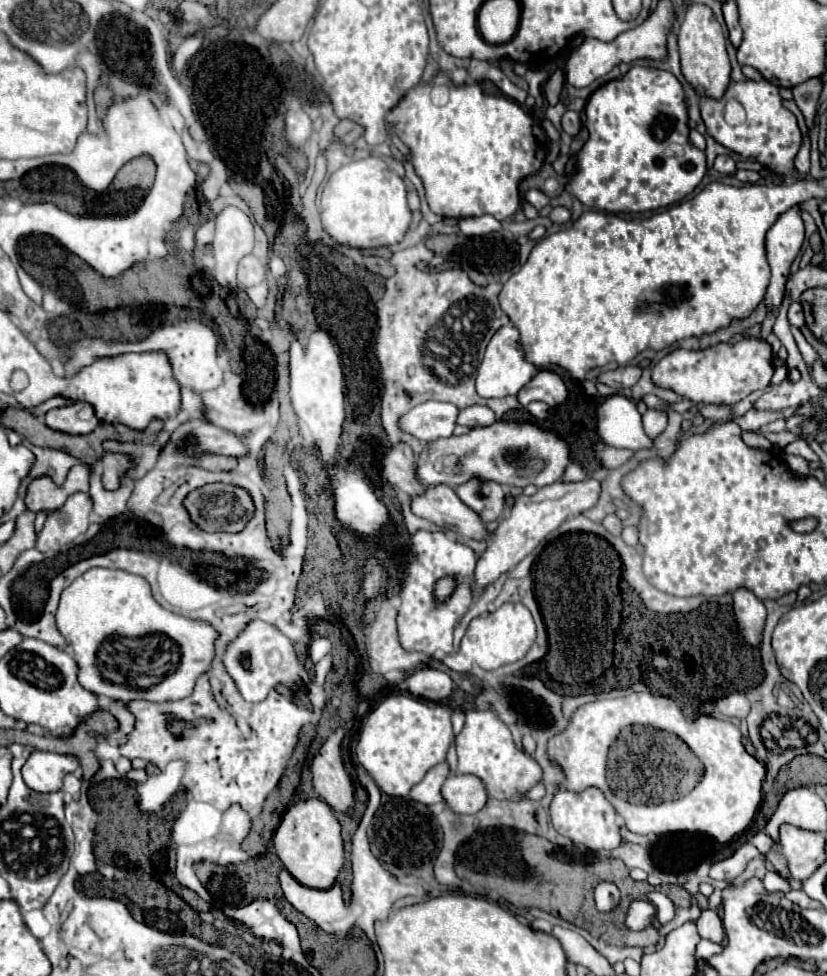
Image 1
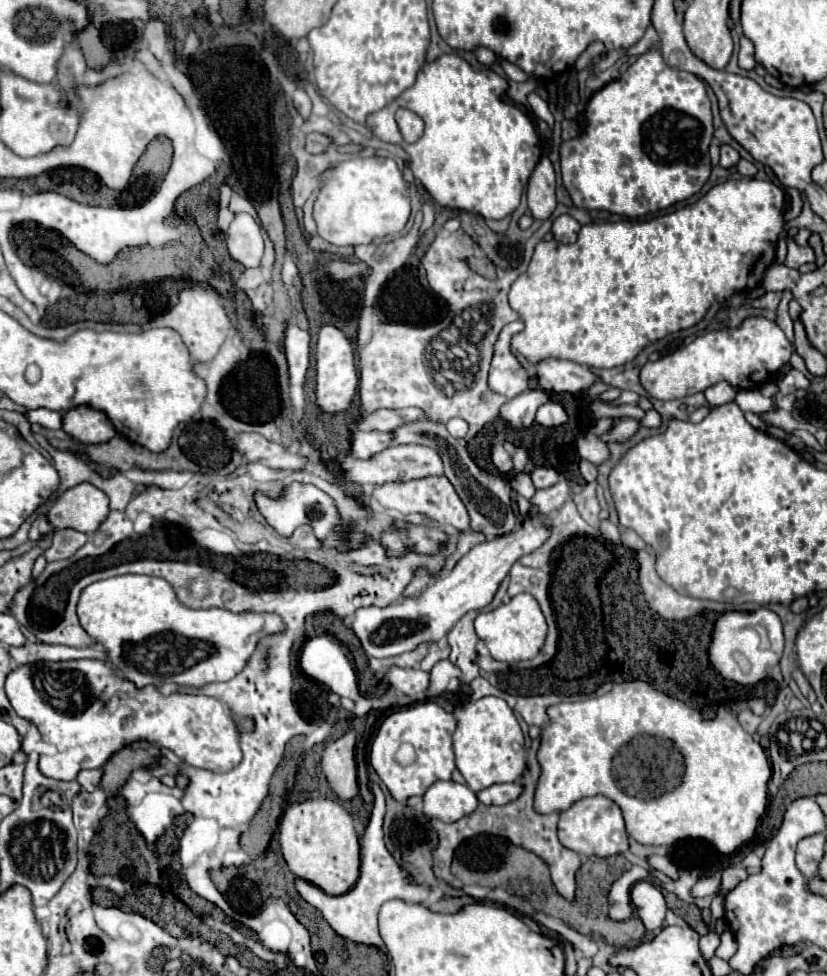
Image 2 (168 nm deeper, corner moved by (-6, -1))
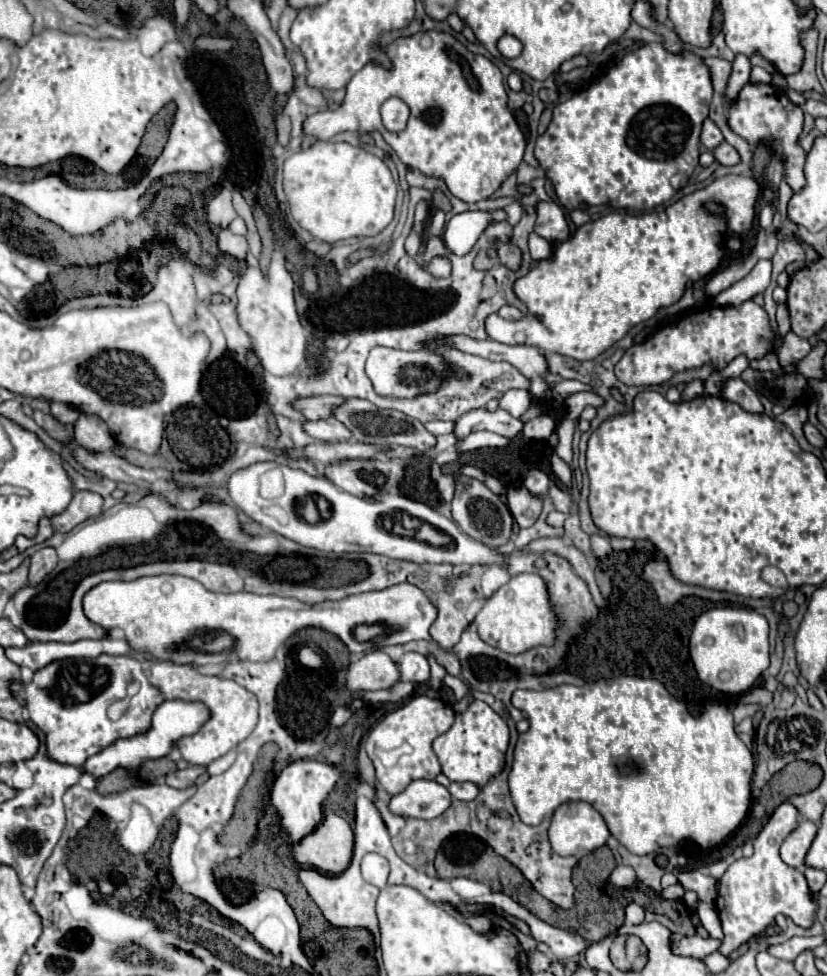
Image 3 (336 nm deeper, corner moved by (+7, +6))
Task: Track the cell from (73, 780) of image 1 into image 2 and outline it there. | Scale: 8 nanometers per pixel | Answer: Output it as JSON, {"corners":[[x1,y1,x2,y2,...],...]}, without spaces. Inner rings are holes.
{"corners":[[95,768,95,770,83,770,83,772,79,772,77,780,79,780,83,790,93,792,101,784,101,776,103,776,103,768]]}

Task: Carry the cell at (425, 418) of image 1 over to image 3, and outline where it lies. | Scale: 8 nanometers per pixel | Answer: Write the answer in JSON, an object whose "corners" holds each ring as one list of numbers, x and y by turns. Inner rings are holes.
{"corners":[[322,395,322,397,310,397,296,401,296,407,306,415,310,421,320,421,326,417,334,415,334,409,342,405,346,399,344,397,334,397,334,395]]}

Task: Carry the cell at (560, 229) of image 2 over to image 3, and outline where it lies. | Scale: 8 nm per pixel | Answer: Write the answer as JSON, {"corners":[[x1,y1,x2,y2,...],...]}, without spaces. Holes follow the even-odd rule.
{"corners":[[552,201,540,203,536,207,536,213,538,213,538,219,536,219,534,231,540,237,556,243,556,241,562,241,562,239,566,239,570,235,566,217,564,217,562,209,556,203,552,203]]}

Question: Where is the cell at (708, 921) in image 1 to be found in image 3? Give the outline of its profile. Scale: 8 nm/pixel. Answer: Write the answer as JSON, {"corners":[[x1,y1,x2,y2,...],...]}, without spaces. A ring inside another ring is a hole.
{"corners":[[692,935,692,937,674,937,674,953,678,955,688,955,688,957,698,957,698,959,704,959,710,951,714,949,708,949,708,939,702,939,698,935]]}

